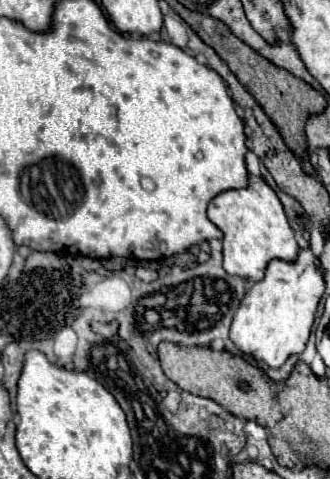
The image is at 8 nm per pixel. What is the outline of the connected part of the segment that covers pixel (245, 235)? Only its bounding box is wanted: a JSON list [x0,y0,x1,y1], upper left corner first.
[209,178,299,282]

